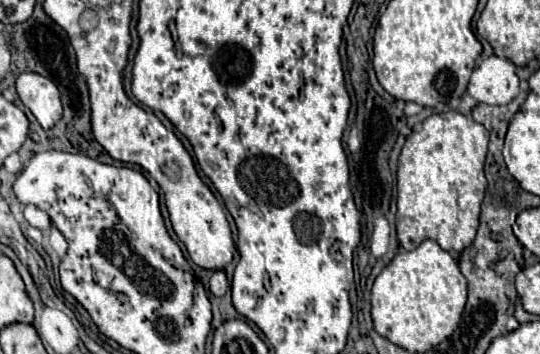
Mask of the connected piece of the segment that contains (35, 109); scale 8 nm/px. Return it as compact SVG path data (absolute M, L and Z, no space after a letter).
M23 72L17 78L17 94L45 130L59 122L61 98L57 86L49 78L35 72Z

